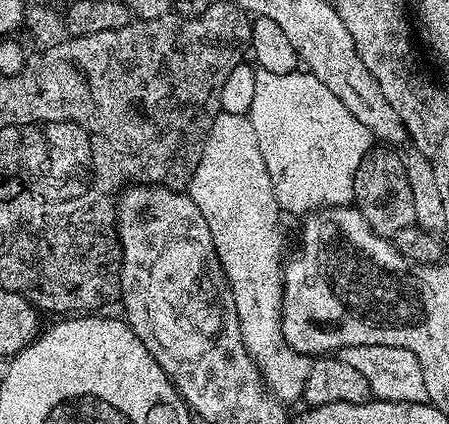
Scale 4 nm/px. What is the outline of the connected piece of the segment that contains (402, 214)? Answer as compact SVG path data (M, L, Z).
M377 144L363 156L355 171L352 201L363 220L367 220L367 224L371 224L377 234L392 236L399 232L399 228L407 228L416 223L415 204L407 181L407 171L403 169L403 160L396 149Z

